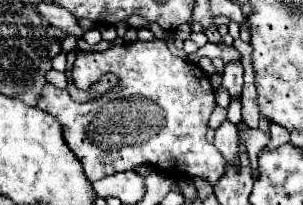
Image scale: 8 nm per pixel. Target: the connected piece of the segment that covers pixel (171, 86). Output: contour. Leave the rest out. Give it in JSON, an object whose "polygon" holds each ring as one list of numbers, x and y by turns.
{"polygon":[[160,39,110,47,106,49,106,55,108,65,114,65,114,75,120,79,114,89,88,103,76,103,72,101,66,89,58,89,52,83,46,83,38,105,40,109,54,115,62,123,64,141,82,163,88,181,98,181,102,177,120,171,130,171,138,165,150,165,168,173,174,171,174,175,184,173,188,177,202,177,214,185,224,175,226,163,220,151,216,151,216,147,210,145,204,137,208,131,208,119,216,107,208,75,202,69,198,73,198,67,190,65,188,61,174,57,168,45]]}

